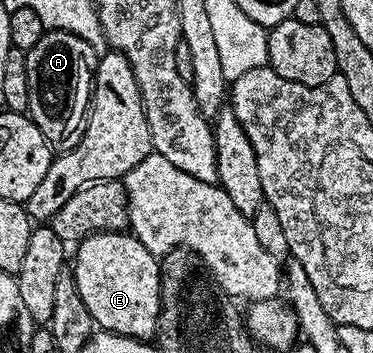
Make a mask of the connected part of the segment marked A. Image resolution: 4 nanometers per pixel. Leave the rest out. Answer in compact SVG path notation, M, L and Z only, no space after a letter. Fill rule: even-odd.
M52 28L44 31L41 42L27 51L29 106L26 115L45 134L56 153L68 152L81 142L83 127L91 106L91 88L95 85L97 49L85 38Z

